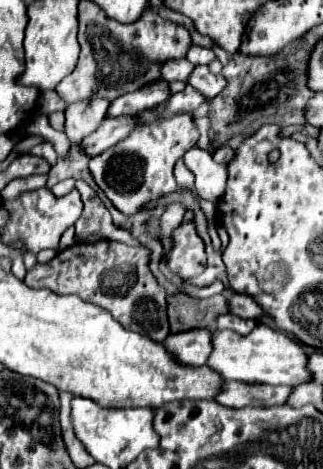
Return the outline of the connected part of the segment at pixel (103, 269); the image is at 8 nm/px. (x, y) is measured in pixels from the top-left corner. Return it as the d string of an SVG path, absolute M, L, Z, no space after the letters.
M110 239L74 243L60 251L50 263L36 263L26 273L24 283L32 289L46 287L58 295L78 295L82 301L110 311L124 329L162 343L170 333L166 317L166 289L156 281L148 263L150 249L146 247L128 247Z

